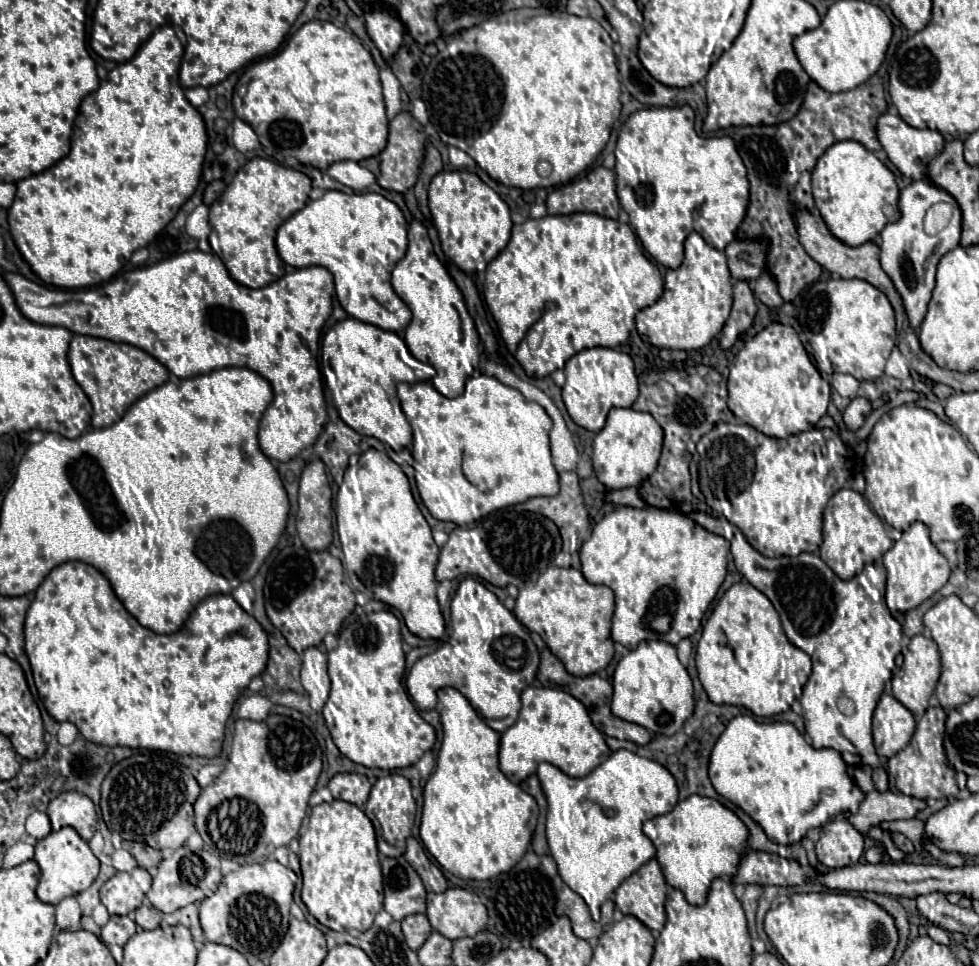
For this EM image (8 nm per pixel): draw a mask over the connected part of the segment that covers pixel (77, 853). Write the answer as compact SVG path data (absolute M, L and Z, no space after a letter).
M72 827L52 831L48 837L40 839L36 843L34 859L42 869L36 895L40 901L50 903L50 905L58 905L62 899L66 899L70 895L78 895L84 889L88 889L92 885L92 881L98 877L98 869L100 869L100 861L92 853L88 843Z

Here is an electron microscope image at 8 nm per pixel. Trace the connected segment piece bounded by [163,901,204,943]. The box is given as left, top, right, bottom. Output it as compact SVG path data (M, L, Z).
M201 901L191 903L186 905L186 907L182 907L182 909L178 909L178 911L174 911L174 913L163 913L163 922L169 925L182 924L184 927L188 927L192 937L194 937L194 941L196 943L204 943L204 931L200 927L199 921L199 903Z

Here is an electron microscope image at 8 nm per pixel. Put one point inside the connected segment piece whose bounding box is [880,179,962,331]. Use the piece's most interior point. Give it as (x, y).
(907, 254)

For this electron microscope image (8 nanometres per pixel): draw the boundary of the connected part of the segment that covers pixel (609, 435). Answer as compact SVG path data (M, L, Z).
M612 409L608 413L606 425L598 431L594 439L594 473L602 485L608 489L626 489L638 487L648 479L658 463L662 449L662 429L650 413L634 409Z

